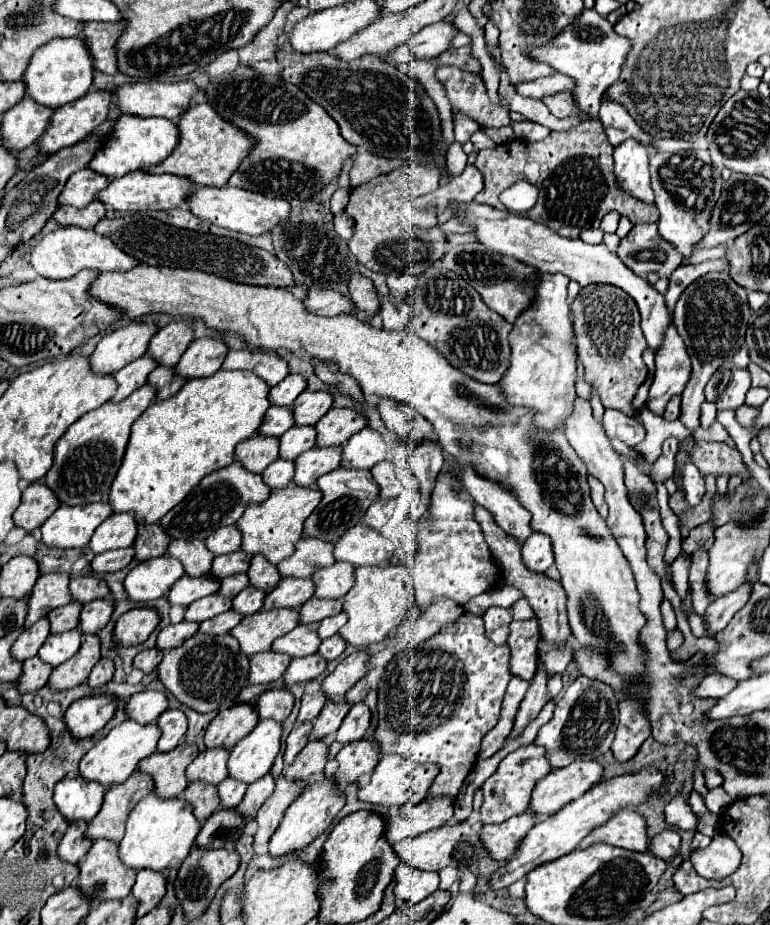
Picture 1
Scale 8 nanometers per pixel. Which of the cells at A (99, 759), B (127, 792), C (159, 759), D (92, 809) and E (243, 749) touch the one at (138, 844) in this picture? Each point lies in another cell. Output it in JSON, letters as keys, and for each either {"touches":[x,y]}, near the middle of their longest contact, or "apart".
{"A":"apart","B":{"touches":[130,811]},"C":{"touches":[164,797]},"D":"apart","E":"apart"}

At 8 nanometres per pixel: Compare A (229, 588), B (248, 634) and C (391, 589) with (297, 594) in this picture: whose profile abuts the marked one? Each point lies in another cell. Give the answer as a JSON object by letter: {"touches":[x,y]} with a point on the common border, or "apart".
{"A":"apart","B":{"touches":[281,607]},"C":"apart"}

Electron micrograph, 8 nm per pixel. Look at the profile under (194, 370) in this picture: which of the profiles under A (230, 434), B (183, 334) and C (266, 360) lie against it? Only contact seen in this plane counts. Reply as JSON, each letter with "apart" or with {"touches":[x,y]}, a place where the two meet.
{"A":{"touches":[204,376]},"B":{"touches":[183,352]},"C":{"touches":[225,358]}}

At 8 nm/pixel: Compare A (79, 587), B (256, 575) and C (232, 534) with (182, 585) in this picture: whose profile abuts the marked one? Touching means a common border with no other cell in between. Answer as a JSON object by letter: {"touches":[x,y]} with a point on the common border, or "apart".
{"A":"apart","B":"apart","C":"apart"}

